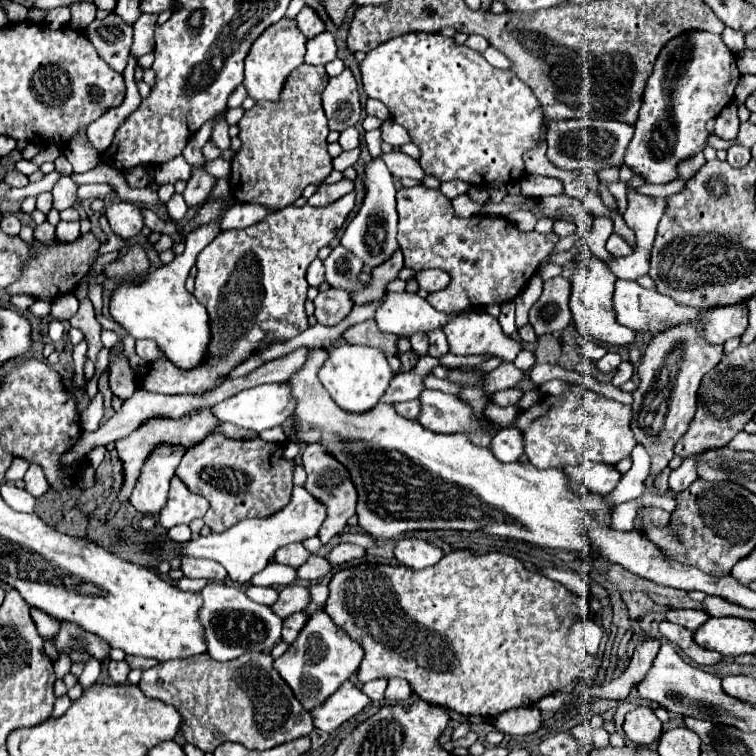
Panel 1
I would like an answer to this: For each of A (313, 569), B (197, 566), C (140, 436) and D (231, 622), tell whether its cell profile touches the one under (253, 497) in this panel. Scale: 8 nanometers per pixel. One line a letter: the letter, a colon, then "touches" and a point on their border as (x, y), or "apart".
A: apart
B: apart
C: touches (200, 441)
D: apart

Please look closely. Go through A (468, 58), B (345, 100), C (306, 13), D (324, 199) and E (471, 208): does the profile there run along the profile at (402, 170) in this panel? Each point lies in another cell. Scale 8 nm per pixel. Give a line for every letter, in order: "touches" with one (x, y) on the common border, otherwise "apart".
A: touches (421, 167)
B: apart
C: apart
D: apart
E: apart

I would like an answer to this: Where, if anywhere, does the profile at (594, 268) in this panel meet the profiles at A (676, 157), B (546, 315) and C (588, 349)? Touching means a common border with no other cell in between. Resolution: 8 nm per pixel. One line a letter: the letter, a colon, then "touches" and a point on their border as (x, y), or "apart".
A: apart
B: touches (569, 296)
C: touches (601, 342)

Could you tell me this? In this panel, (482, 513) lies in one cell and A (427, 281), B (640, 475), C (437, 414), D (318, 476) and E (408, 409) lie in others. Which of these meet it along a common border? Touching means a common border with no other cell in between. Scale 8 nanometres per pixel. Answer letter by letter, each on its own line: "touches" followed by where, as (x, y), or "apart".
A: apart
B: touches (606, 503)
C: touches (436, 431)
D: touches (341, 465)
E: touches (402, 415)

